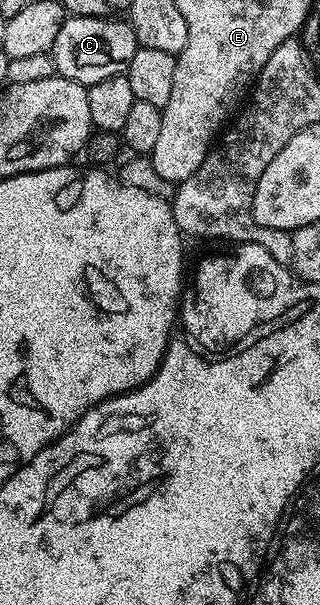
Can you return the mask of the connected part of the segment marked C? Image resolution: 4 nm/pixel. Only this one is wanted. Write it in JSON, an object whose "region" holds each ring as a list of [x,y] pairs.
{"region":[[[67,16],[64,19],[49,53],[58,75],[78,84],[90,86],[97,82],[105,82],[105,78],[126,73],[129,62],[133,62],[133,54],[141,45],[130,22],[123,18],[111,19],[107,16],[97,18]]]}

